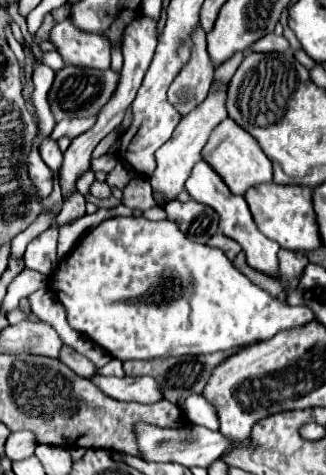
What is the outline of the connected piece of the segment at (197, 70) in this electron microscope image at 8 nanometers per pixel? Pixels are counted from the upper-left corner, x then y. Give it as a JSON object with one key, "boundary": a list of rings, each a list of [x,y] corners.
{"boundary":[[[198,27],[192,35],[194,49],[190,63],[180,71],[180,75],[170,85],[170,103],[180,115],[188,115],[188,111],[196,109],[208,95],[212,75],[214,75],[214,63],[206,51],[206,33],[202,27]]]}

